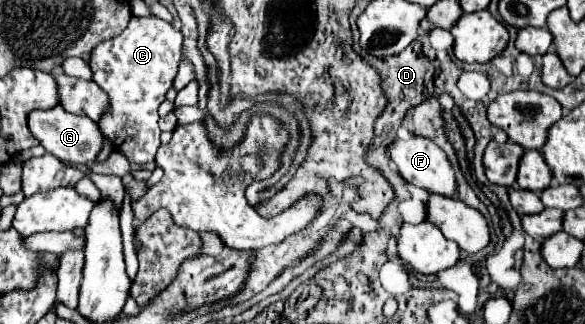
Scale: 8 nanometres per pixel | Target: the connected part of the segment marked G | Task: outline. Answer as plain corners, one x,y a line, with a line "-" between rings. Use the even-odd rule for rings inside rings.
61,105
47,109
47,111
31,111
29,129
39,139
39,143
45,147
47,153
55,155
61,161
69,161
73,165
95,163
99,151
103,149
103,141
105,141
97,123
93,123
89,117
79,117
79,115
67,113

